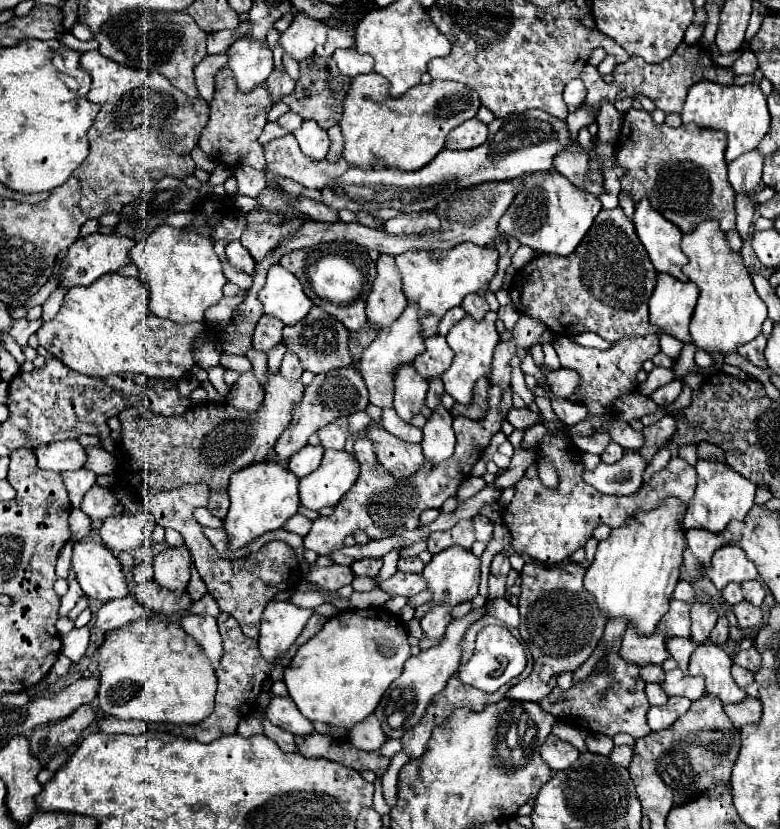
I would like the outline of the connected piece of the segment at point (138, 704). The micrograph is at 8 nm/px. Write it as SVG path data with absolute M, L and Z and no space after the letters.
M159 617L139 619L117 631L105 635L99 645L99 709L105 715L115 715L119 719L141 719L153 723L199 723L213 713L215 699L215 671L211 661L197 645L197 641L187 635L179 623L171 623Z

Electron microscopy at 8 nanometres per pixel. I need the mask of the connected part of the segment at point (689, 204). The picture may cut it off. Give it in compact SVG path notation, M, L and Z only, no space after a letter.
M629 109L623 117L623 129L619 137L619 149L617 149L617 163L627 169L627 175L621 179L621 189L633 195L633 201L641 201L643 197L649 199L649 203L671 223L675 223L683 233L689 233L699 225L699 221L705 219L717 219L723 231L729 231L735 227L735 191L727 181L727 163L725 163L725 147L727 147L727 135L719 129L707 129L699 127L695 123L681 125L681 127L669 127L665 123L655 123L651 113L641 109Z

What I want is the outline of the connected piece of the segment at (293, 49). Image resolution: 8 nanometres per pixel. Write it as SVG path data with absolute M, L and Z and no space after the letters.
M297 13L293 23L285 33L281 33L279 43L285 53L293 55L297 61L315 53L315 47L327 41L327 23L313 19L305 13Z

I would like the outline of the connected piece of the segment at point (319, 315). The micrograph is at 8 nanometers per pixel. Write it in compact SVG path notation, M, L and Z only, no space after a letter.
M317 305L311 307L311 311L299 323L283 327L283 341L289 351L299 355L303 369L311 373L327 373L331 369L351 365L351 355L347 351L347 343L349 343L347 327L343 327L343 323L339 323L333 315L325 313Z

